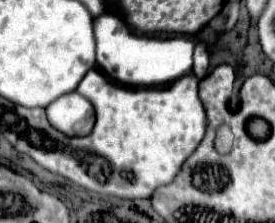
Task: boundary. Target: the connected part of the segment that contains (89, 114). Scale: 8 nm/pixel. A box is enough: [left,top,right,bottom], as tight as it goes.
[45,91,95,137]

